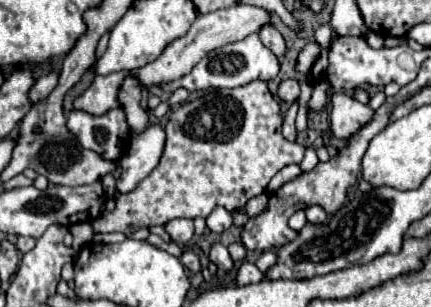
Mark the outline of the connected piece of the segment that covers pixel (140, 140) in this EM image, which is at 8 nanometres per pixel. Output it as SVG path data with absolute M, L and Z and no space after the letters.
M149 126L131 138L121 158L121 178L117 180L119 194L131 192L159 164L163 144L165 130L161 126Z

